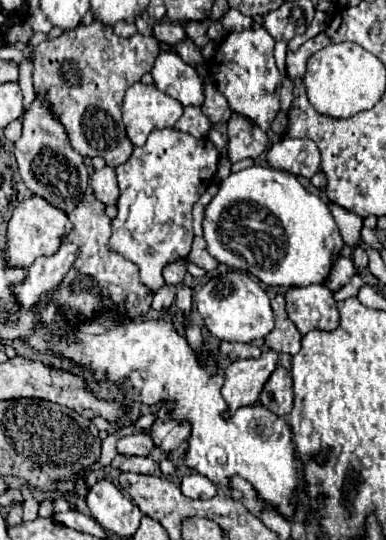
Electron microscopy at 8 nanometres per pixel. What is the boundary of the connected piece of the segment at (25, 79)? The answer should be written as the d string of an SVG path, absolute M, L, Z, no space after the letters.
M26 46L26 50L24 50L24 60L22 60L22 68L20 68L20 82L18 82L24 92L24 112L26 112L26 108L30 108L30 104L34 102L34 96L36 96L34 86L32 86L32 62L28 60L32 50L34 50L32 46Z

